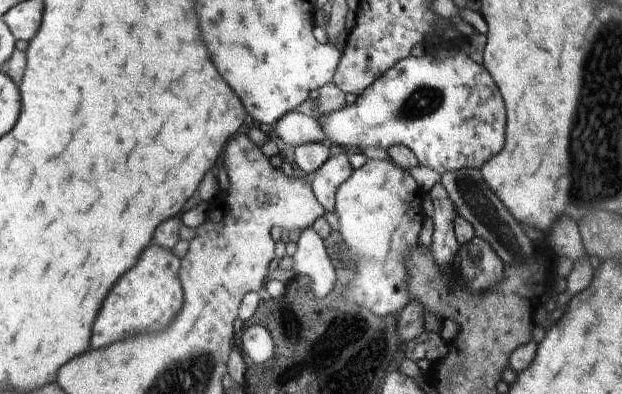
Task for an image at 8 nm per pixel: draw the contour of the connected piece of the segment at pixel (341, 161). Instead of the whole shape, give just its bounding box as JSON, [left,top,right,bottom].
[311,153,353,212]

